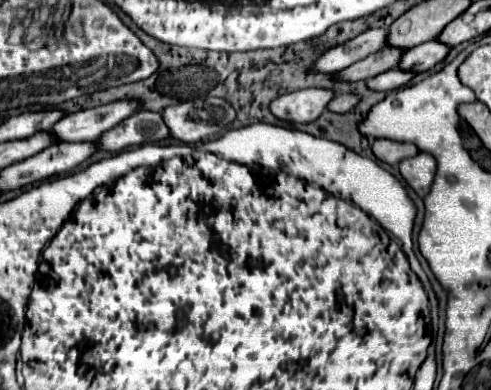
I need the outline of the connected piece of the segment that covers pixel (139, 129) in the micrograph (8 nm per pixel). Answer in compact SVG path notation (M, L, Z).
M140 111L136 117L128 117L128 121L124 121L120 127L114 127L114 131L106 131L96 143L100 151L116 153L134 145L158 143L168 137L170 133L160 113Z

